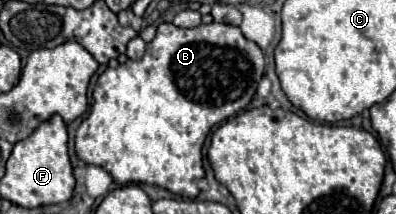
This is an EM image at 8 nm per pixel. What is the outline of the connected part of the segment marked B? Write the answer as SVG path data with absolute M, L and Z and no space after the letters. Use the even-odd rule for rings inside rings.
M211 22L211 24L201 24L197 28L185 28L183 30L183 28L177 28L175 24L159 24L157 26L157 36L147 44L147 52L145 52L145 56L141 60L127 60L119 68L107 68L99 76L97 86L93 90L91 112L81 122L81 126L77 128L77 134L75 134L75 152L77 152L77 156L85 164L95 164L95 166L105 168L113 176L113 180L117 184L155 184L155 186L167 188L173 194L195 198L199 194L197 182L205 176L205 168L203 168L203 144L205 144L207 134L211 132L211 128L215 124L219 124L221 120L227 120L229 116L235 116L237 112L241 112L241 110L245 110L249 106L249 102L253 100L253 96L257 92L257 86L259 86L261 78L263 78L263 70L265 70L263 50L255 42L247 40L237 26Z

